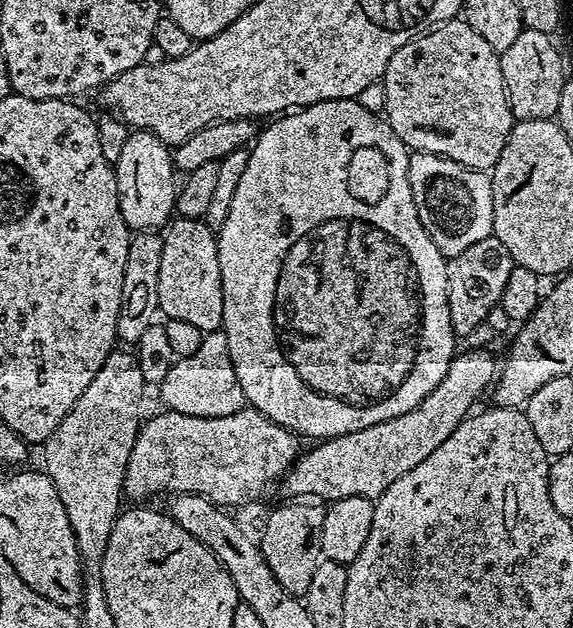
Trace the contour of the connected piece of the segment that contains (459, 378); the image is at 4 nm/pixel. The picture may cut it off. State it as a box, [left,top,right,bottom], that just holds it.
[281,350,497,504]

